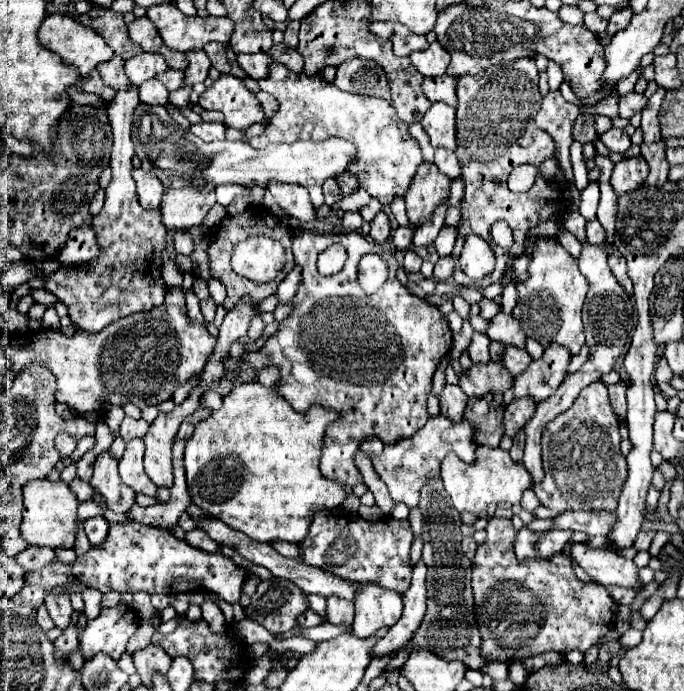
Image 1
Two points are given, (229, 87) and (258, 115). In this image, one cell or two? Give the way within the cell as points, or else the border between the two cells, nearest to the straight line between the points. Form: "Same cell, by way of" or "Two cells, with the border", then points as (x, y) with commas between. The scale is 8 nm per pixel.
Same cell, by way of (250, 103)

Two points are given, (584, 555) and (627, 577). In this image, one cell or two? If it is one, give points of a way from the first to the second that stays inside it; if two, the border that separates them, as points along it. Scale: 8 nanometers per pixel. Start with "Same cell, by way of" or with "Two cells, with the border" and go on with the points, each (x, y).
Same cell, by way of (605, 569)

